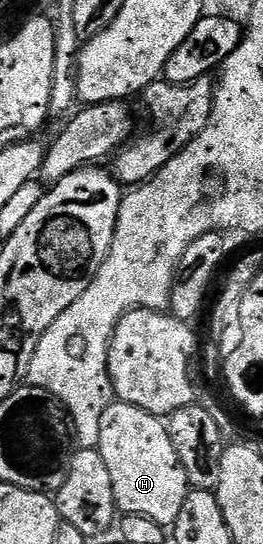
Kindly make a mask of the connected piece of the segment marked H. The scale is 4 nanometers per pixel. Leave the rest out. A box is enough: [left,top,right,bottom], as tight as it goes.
[97,400,192,526]

